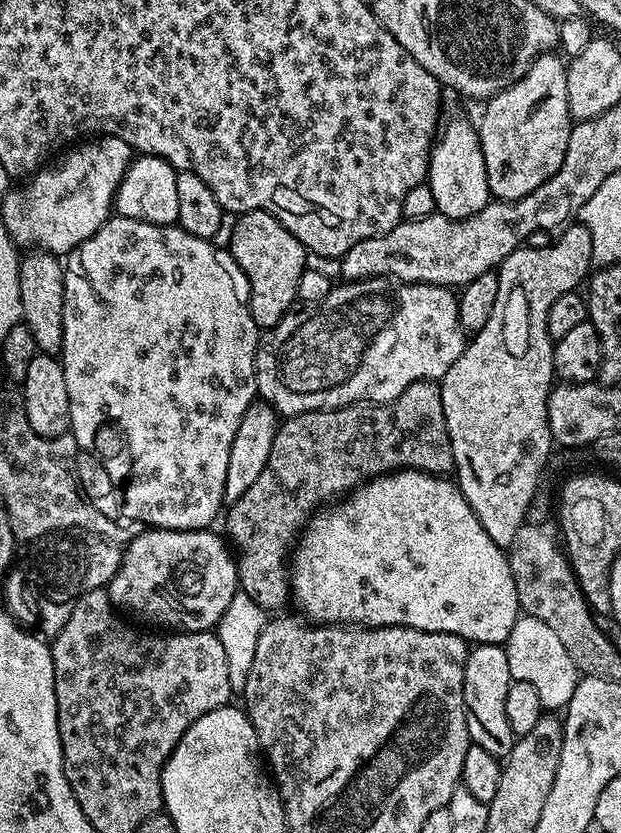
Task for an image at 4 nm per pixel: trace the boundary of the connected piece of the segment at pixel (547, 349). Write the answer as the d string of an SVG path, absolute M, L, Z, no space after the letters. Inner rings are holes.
M572 222L560 234L561 236L557 238L556 244L548 244L545 248L525 246L514 250L501 262L496 272L496 277L498 278L498 298L494 302L494 310L490 310L490 318L486 318L486 326L482 326L482 330L475 333L465 343L464 352L458 358L458 362L454 362L454 366L450 366L450 370L446 370L444 379L439 381L440 393L442 394L442 410L446 414L446 430L450 434L450 446L452 447L454 462L456 463L454 479L459 484L466 502L470 502L470 506L474 510L478 522L482 522L482 530L486 530L486 534L490 534L492 541L499 548L505 550L511 549L512 543L516 541L518 530L525 523L527 507L530 506L531 498L534 497L536 488L542 484L540 475L546 472L548 458L554 449L552 427L548 421L548 396L554 387L554 362L552 361L554 341L552 335L548 333L550 306L554 302L558 302L558 298L562 298L562 294L577 291L589 279L590 269L593 267L591 236L587 227L581 222Z

